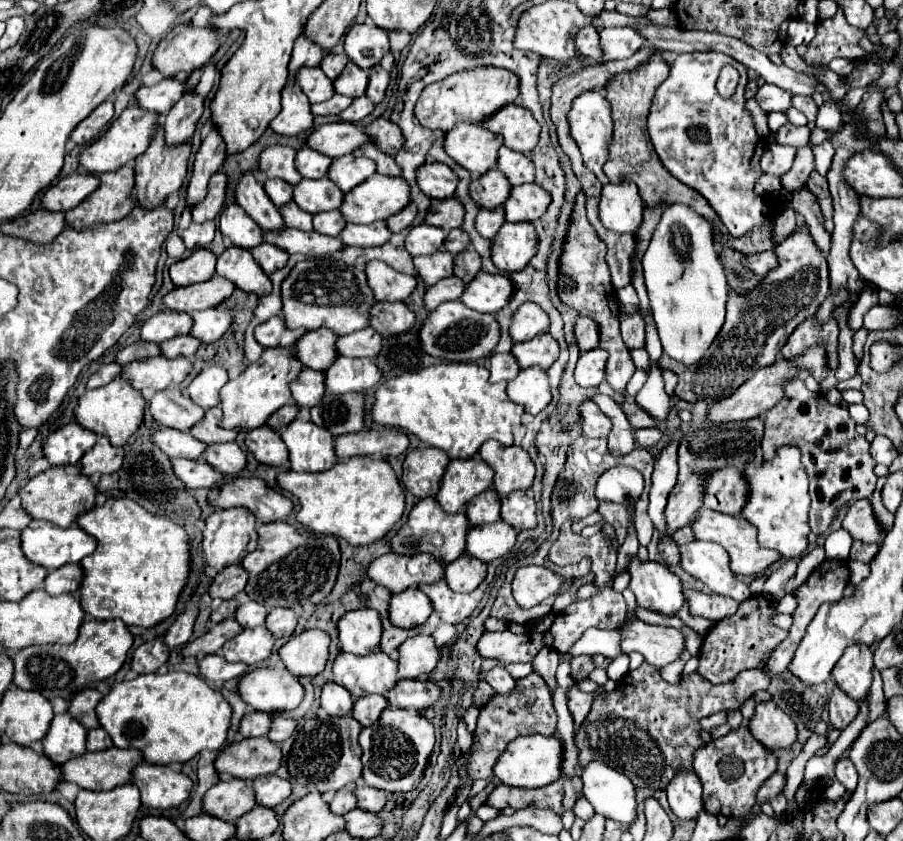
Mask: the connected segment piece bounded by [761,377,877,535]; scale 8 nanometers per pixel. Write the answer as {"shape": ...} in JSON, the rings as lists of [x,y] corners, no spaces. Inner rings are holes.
{"shape":[[[801,377],[783,383],[783,399],[765,413],[765,433],[763,433],[763,455],[773,459],[781,445],[795,445],[801,449],[801,459],[809,475],[809,527],[815,535],[829,529],[835,519],[835,511],[853,501],[853,497],[869,499],[877,475],[873,473],[875,461],[869,453],[869,441],[855,431],[855,421],[851,419],[847,407],[831,405],[821,393],[811,393]]]}

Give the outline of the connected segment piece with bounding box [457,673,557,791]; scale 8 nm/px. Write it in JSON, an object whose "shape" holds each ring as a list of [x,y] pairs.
{"shape":[[[531,673],[523,679],[515,681],[515,689],[505,695],[493,695],[479,713],[477,727],[473,733],[473,745],[471,745],[471,755],[467,761],[467,779],[459,781],[457,791],[467,783],[473,785],[477,779],[489,781],[489,787],[495,787],[493,783],[493,765],[495,759],[499,759],[499,753],[505,751],[507,743],[513,741],[519,735],[531,735],[531,733],[541,733],[541,735],[555,735],[555,725],[557,725],[557,715],[551,699],[551,689],[547,687],[545,679],[539,673]]]}

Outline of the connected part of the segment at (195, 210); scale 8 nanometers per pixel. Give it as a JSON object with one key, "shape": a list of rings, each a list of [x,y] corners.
{"shape":[[[217,171],[209,181],[207,197],[201,203],[197,203],[197,207],[191,207],[193,223],[205,223],[215,219],[215,215],[223,209],[223,203],[225,203],[225,187],[227,187],[225,173]]]}

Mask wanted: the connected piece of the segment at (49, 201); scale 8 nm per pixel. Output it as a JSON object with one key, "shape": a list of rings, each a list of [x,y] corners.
{"shape":[[[73,173],[59,179],[45,191],[45,195],[41,197],[41,207],[47,211],[67,211],[79,205],[91,191],[95,191],[97,185],[99,179],[95,175]]]}

